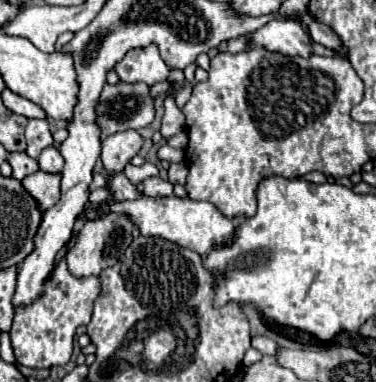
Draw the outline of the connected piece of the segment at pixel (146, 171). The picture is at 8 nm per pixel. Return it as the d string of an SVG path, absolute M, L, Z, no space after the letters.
M145 162L143 166L127 164L127 166L123 168L123 174L125 174L133 184L139 184L139 182L143 182L143 180L149 178L149 176L159 176L159 170L157 170L157 166Z

